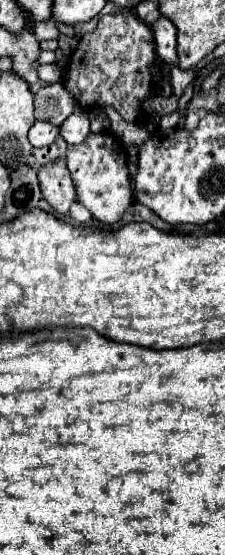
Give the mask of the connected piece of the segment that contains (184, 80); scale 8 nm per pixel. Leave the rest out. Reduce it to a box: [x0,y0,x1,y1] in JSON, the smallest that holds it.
[170,66,195,99]

